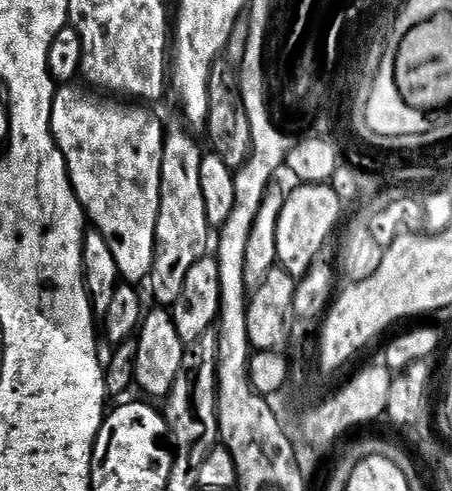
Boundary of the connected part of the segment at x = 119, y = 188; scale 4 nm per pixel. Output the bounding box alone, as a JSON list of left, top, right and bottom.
[51,83,166,283]

